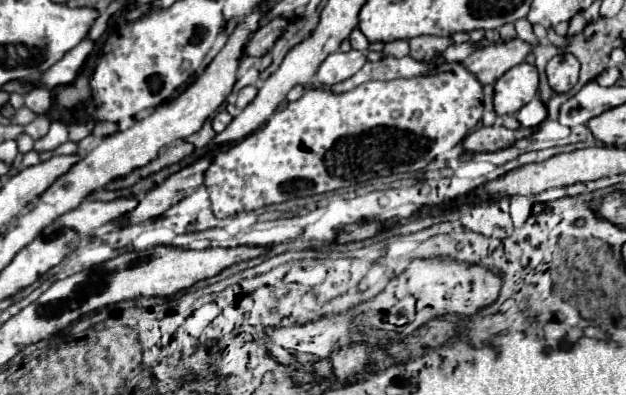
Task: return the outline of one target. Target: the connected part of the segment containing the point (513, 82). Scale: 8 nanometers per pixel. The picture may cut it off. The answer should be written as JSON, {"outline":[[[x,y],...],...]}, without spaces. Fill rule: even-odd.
{"outline":[[[522,62],[512,66],[494,84],[494,108],[496,114],[514,114],[528,104],[538,92],[538,70],[534,64]]]}

